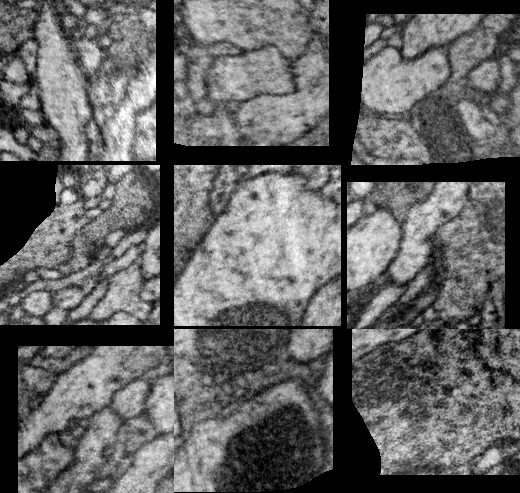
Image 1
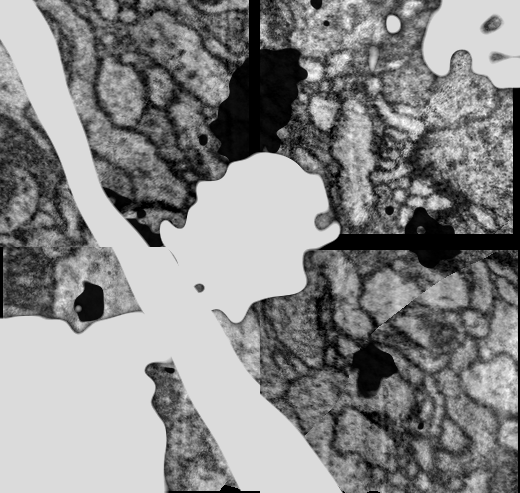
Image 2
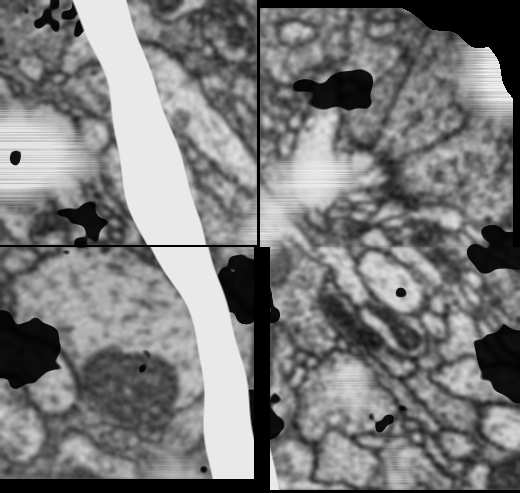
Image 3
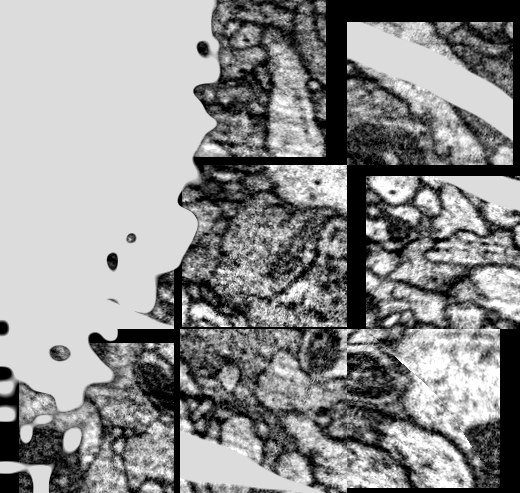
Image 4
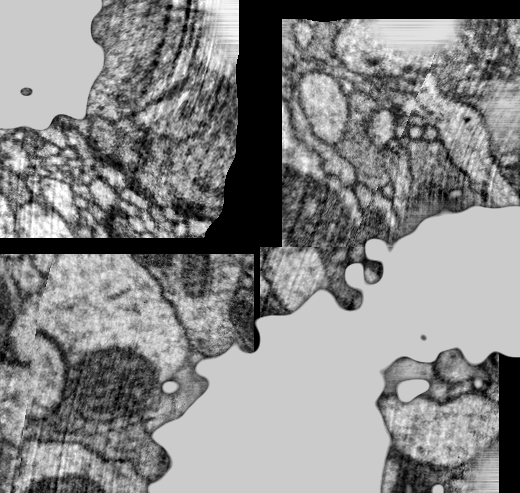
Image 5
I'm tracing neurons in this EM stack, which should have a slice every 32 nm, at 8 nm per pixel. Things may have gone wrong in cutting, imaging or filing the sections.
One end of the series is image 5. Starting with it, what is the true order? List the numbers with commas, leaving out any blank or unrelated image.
5, 4, 3, 1, 2

